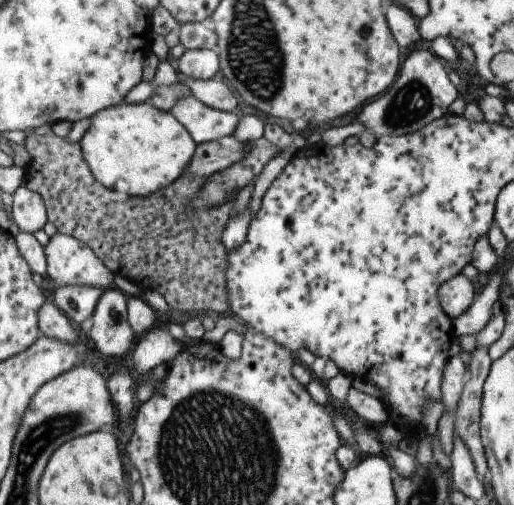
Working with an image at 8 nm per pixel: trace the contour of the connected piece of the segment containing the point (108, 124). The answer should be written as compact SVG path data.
M148 100L134 104L122 102L95 112L89 116L88 127L77 143L90 174L102 186L130 196L146 196L148 192L154 192L180 177L196 146L188 131L170 111L155 108Z

